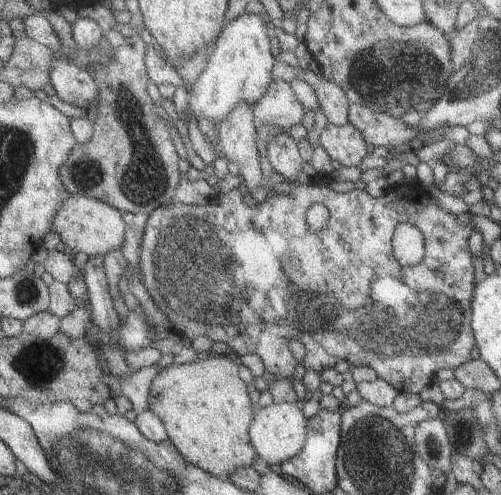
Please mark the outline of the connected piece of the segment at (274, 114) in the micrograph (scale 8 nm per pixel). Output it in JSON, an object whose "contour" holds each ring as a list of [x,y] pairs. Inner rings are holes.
{"contour":[[[275,80],[254,108],[257,125],[280,125],[285,130],[303,123],[308,111],[293,84],[285,80]]]}

